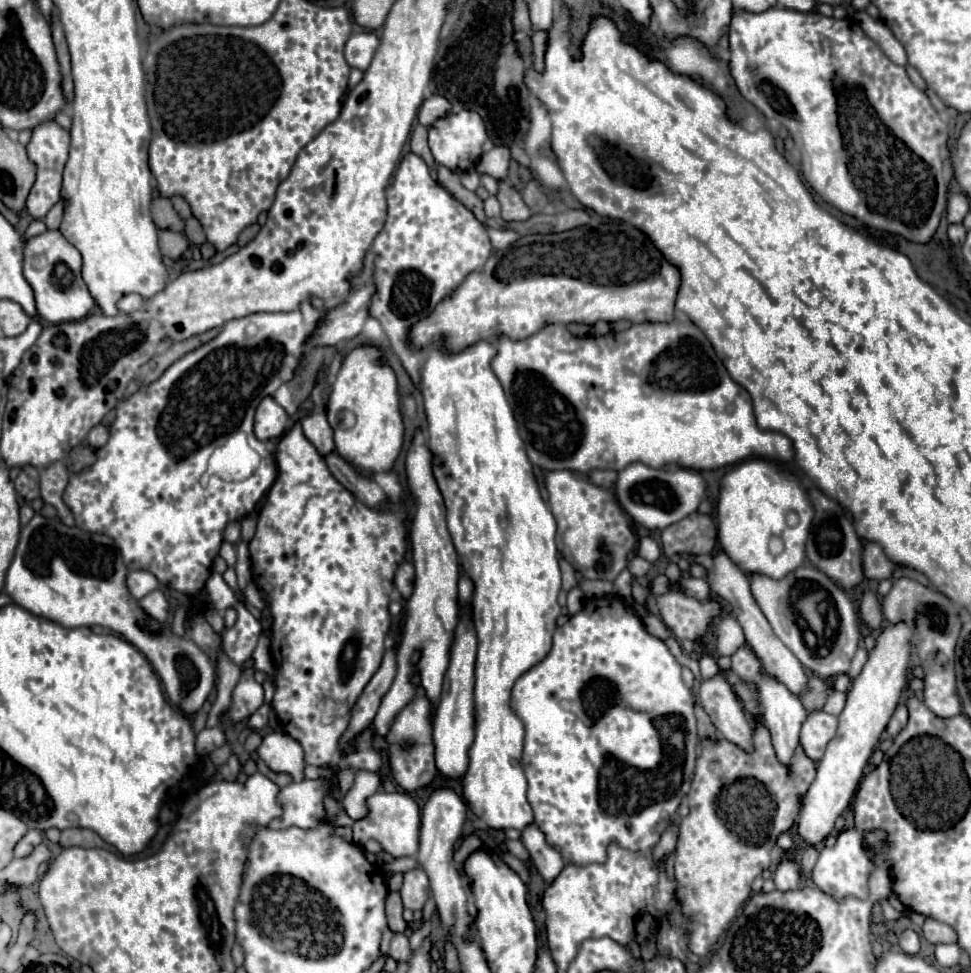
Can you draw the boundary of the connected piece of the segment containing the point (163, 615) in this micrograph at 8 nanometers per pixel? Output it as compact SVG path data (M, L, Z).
M151 591L147 597L139 599L139 607L149 615L155 617L157 621L167 621L169 619L169 601L163 595L163 591Z

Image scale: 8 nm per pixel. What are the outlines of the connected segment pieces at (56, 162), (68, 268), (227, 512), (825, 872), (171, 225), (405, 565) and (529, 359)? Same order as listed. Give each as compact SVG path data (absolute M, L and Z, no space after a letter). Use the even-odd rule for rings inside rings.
M45 121L33 129L33 137L27 143L27 155L37 167L37 181L27 197L27 211L49 213L49 205L55 205L61 199L59 189L61 189L61 177L63 177L63 165L67 161L67 153L69 153L69 131L59 127L55 121Z
M45 231L25 241L23 275L35 295L35 307L43 321L65 323L79 321L89 315L95 301L81 277L81 253L61 235L61 231Z
M305 301L291 313L253 313L231 319L213 341L175 361L151 385L121 399L115 407L111 437L97 449L97 461L79 473L73 473L63 493L63 501L73 511L77 527L111 537L119 547L127 569L147 569L149 573L155 573L161 585L185 595L199 593L211 575L211 565L221 549L227 523L251 513L277 477L273 455L265 449L263 441L253 435L253 415L263 397L273 395L279 385L293 377L303 355L303 341L317 329L323 315L323 311ZM233 431L247 433L249 447L261 455L259 467L243 481L227 483L219 479L203 487L201 477L207 471L207 459Z
M847 829L843 833L839 833L837 837L837 843L835 847L825 847L821 849L819 853L819 859L817 859L817 865L813 869L813 881L815 885L837 897L837 899L843 899L843 897L859 897L859 899L865 899L869 895L869 889L867 889L867 879L869 879L869 873L871 869L875 867L867 855L867 851L863 849L863 845L867 843L869 847L885 847L881 841L885 839L885 833L883 831L871 831L871 833L861 833L857 829ZM863 839L863 843L861 843Z
M155 197L151 201L151 217L155 219L157 229L171 229L171 231L183 233L185 221L175 213L175 209L171 207L171 201L169 199Z
M403 561L395 573L395 585L397 585L397 591L401 593L403 599L409 599L411 593L413 593L413 581L415 581L415 569L413 569L413 563L409 561Z
M677 317L671 323L637 323L627 331L609 333L605 337L575 337L563 325L547 325L545 329L541 329L539 333L535 333L523 341L511 341L509 337L499 337L497 349L499 349L497 357L491 361L493 373L501 381L503 391L509 399L509 405L513 407L513 415L517 419L519 435L525 443L527 457L531 459L533 465L537 465L545 471L555 471L555 469L571 469L577 473L589 473L593 469L621 471L629 463L635 463L635 461L643 461L645 465L651 465L651 469L661 469L667 463L675 463L675 465L687 467L687 469L719 469L719 467L733 465L733 463L749 459L749 457L781 461L781 463L789 463L793 459L791 439L783 433L763 431L757 427L753 405L751 405L751 395L747 393L747 389L743 389L739 383L735 383L729 377L725 365L715 355L705 333L695 323L691 323L687 317Z

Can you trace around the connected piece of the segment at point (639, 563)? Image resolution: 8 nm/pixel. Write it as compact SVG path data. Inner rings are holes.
M637 555L629 561L627 567L629 567L629 571L631 571L633 577L643 577L643 575L647 575L647 571L651 569L651 565L649 565L643 557L637 557Z

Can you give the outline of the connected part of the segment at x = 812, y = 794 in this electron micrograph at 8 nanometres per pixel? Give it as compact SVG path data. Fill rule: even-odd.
M905 623L889 625L877 639L875 649L869 653L869 659L861 675L853 681L847 693L847 705L839 715L837 735L829 741L823 759L817 765L817 777L811 783L803 809L797 821L797 833L807 845L819 845L835 827L835 819L849 807L851 797L863 777L867 761L879 743L881 733L885 731L899 697L907 685L907 667L911 653L911 631Z

